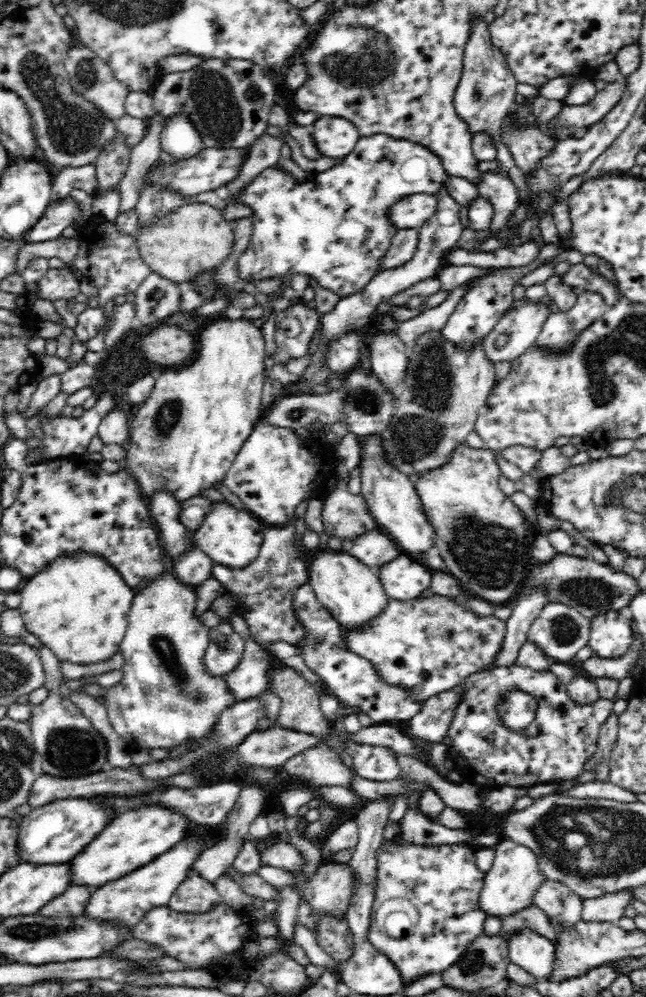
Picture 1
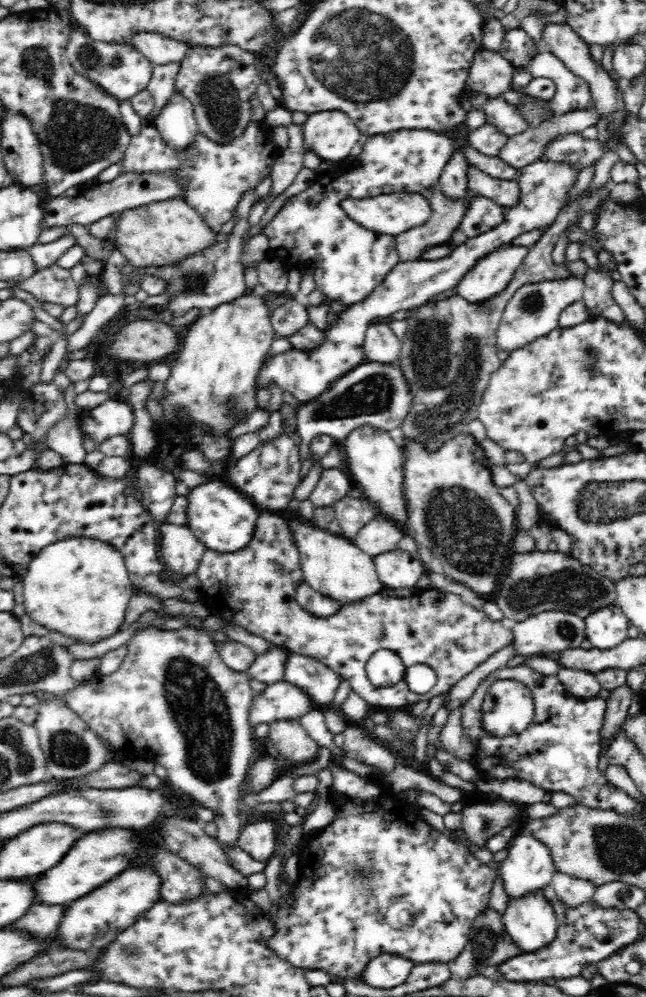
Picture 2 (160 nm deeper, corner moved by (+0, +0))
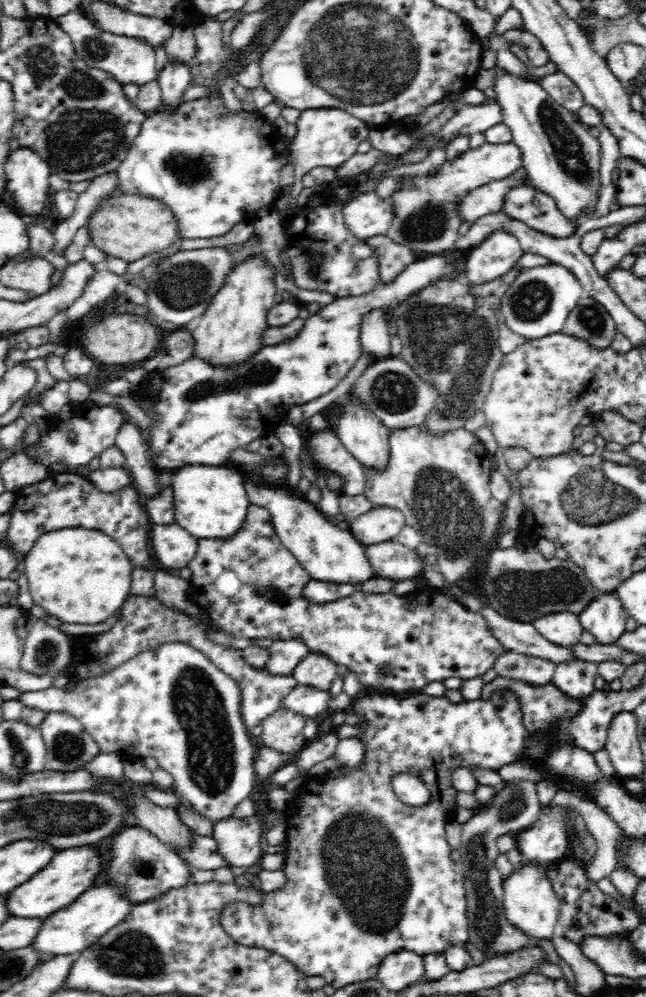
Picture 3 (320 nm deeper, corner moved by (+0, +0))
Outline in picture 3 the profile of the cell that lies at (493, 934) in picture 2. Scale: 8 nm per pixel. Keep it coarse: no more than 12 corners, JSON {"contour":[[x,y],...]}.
{"contour":[[515,779],[461,824],[469,939],[531,945],[503,909],[495,841],[533,825],[537,783]]}

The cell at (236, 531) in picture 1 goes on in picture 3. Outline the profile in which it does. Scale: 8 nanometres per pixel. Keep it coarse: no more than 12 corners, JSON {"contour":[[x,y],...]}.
{"contour":[[235,465],[170,474],[175,524],[226,539],[251,506]]}

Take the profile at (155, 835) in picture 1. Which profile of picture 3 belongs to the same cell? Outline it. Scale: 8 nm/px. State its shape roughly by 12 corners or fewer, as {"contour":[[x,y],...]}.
{"contour":[[94,846],[58,851],[4,898],[8,917],[44,919],[102,872]]}

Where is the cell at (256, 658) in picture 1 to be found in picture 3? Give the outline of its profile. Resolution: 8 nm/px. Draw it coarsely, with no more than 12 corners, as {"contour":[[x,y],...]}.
{"contour":[[299,639],[275,641],[265,669],[292,674],[312,654]]}

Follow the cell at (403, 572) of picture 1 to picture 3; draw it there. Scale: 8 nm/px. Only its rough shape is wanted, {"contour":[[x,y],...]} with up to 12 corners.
{"contour":[[394,540],[364,546],[377,577],[422,577],[425,561]]}

